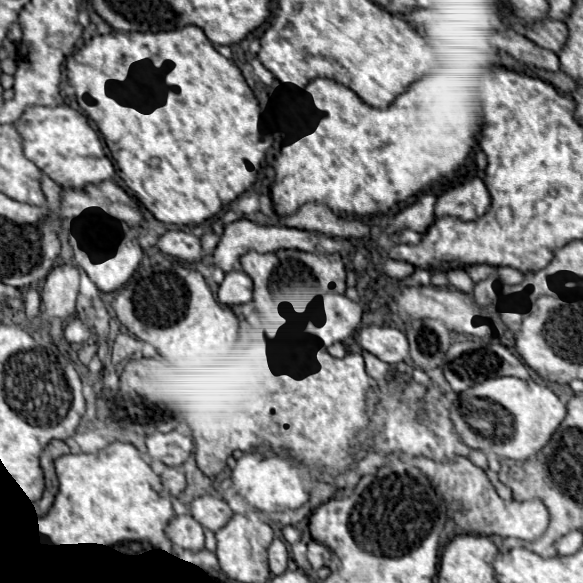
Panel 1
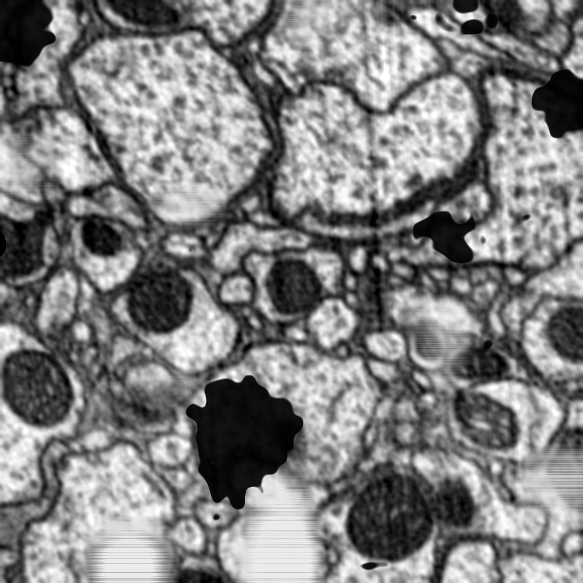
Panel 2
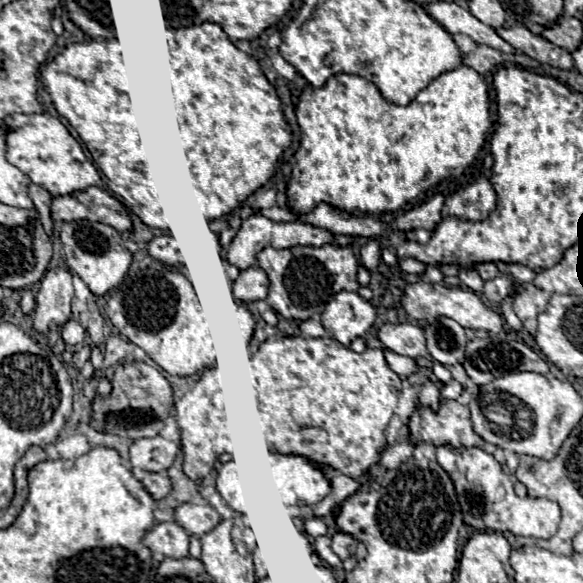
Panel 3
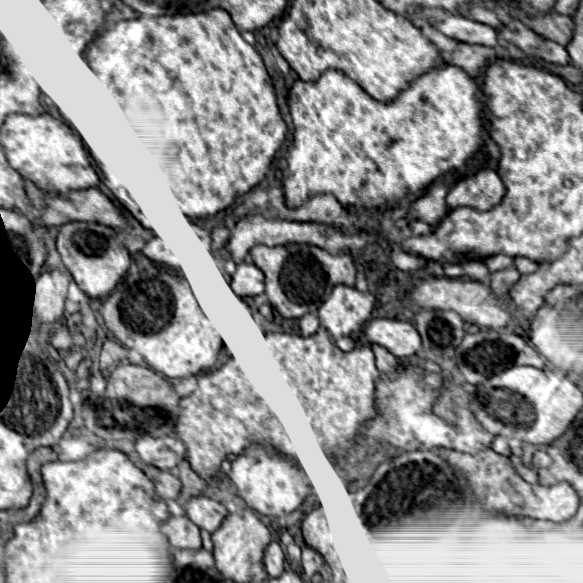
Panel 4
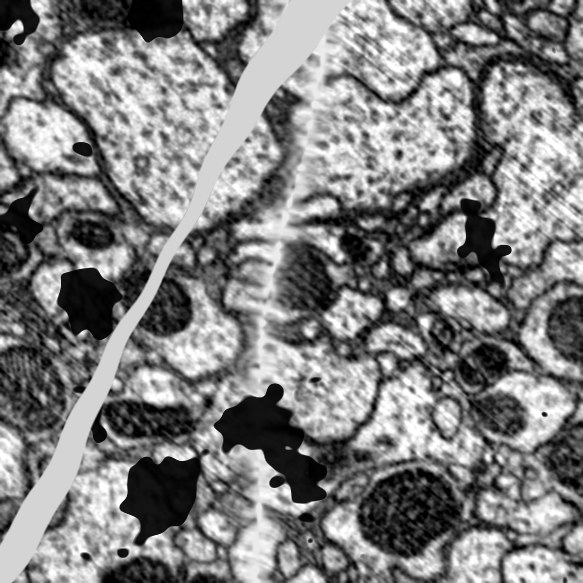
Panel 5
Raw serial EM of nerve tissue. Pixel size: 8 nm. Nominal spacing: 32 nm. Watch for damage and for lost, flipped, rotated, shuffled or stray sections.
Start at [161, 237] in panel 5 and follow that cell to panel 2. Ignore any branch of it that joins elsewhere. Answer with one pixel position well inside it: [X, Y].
[185, 246]

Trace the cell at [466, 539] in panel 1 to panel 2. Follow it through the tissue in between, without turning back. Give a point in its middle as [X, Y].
[470, 567]

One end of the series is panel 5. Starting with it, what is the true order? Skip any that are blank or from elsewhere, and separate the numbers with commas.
5, 4, 1, 3, 2

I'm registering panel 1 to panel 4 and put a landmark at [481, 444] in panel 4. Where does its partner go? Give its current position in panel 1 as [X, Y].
[460, 456]

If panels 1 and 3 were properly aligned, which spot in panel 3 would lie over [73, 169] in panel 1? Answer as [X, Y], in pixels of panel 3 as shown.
[57, 173]

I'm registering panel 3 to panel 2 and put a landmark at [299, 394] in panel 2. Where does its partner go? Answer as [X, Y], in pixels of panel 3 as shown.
[318, 389]

